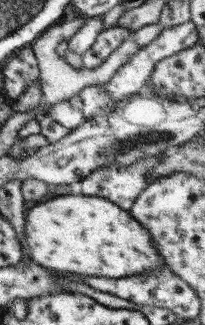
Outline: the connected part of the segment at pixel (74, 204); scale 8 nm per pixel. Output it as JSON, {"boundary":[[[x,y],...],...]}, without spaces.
{"boundary":[[[59,195],[41,205],[31,207],[25,217],[23,235],[25,245],[21,243],[20,249],[25,249],[37,265],[55,269],[62,275],[67,273],[67,276],[71,276],[69,273],[79,273],[89,277],[117,279],[132,275],[150,275],[157,268],[165,267],[149,233],[128,215],[128,211],[121,210],[117,205],[97,196]]]}

